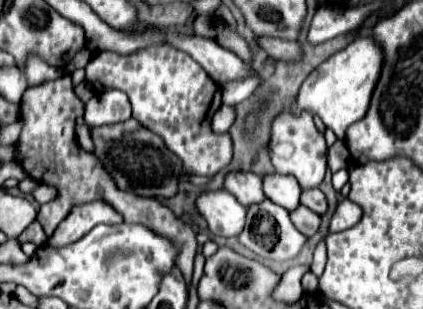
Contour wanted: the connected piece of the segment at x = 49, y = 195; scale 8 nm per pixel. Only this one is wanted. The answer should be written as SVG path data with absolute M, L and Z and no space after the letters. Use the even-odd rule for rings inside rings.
M39 185L31 195L33 195L39 203L47 203L47 201L53 201L53 197L57 197L57 191L55 191L55 187Z

